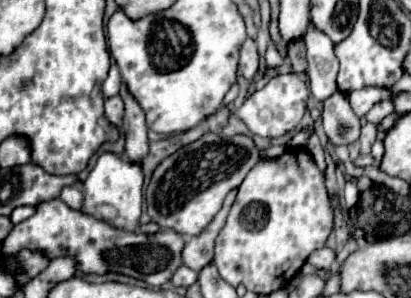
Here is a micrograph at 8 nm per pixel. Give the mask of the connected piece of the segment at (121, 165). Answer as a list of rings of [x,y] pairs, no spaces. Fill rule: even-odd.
[[[102,154],[96,162],[96,166],[92,168],[92,172],[88,174],[86,182],[84,182],[84,206],[82,210],[86,210],[88,214],[92,214],[94,218],[98,220],[106,220],[108,224],[112,224],[114,228],[122,228],[122,230],[128,230],[128,232],[134,232],[138,228],[138,222],[140,222],[140,212],[142,212],[142,182],[144,182],[144,176],[142,176],[142,168],[128,162],[126,158],[122,156],[116,156],[116,154]],[[100,206],[110,206],[116,210],[118,216],[106,216],[106,212],[102,210],[100,214]]]

